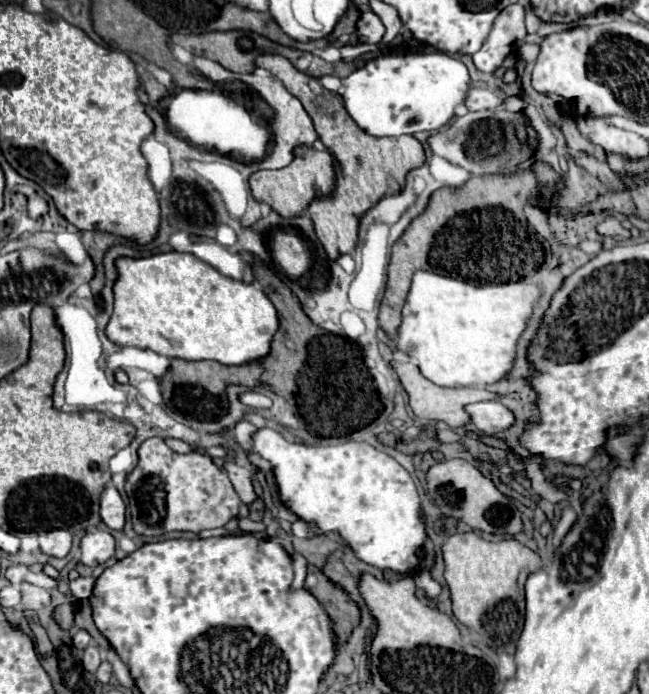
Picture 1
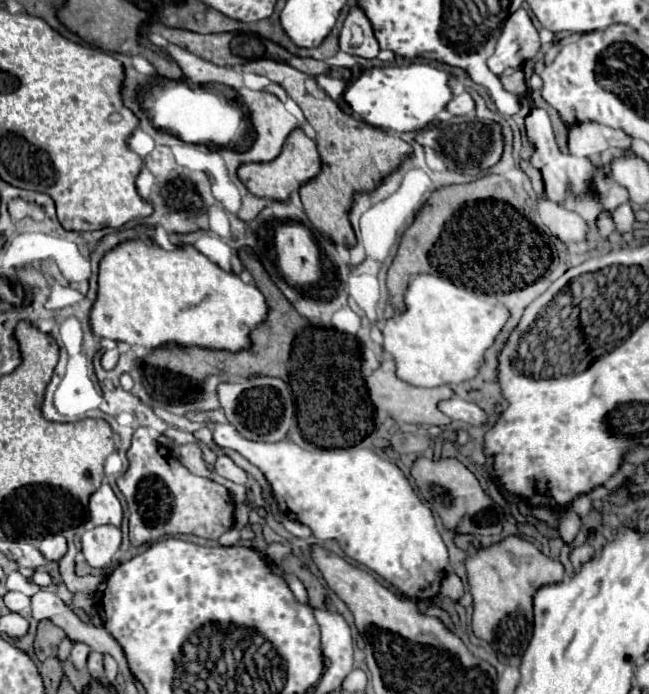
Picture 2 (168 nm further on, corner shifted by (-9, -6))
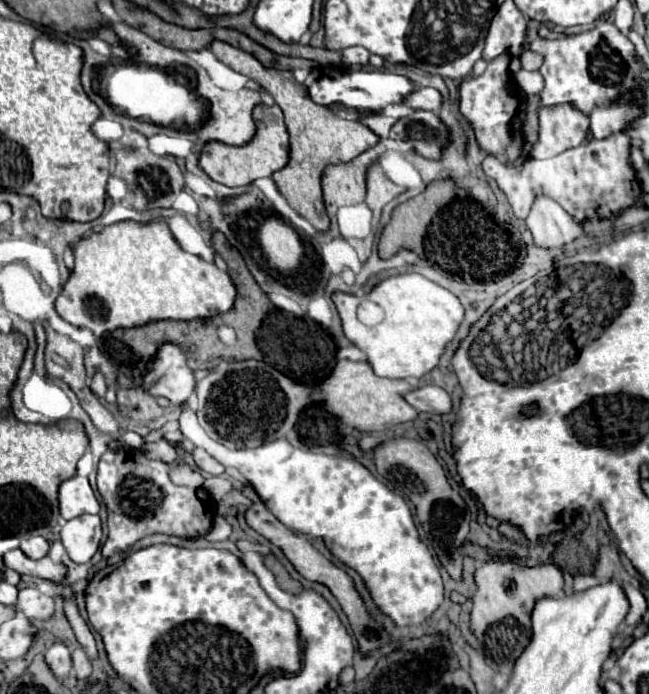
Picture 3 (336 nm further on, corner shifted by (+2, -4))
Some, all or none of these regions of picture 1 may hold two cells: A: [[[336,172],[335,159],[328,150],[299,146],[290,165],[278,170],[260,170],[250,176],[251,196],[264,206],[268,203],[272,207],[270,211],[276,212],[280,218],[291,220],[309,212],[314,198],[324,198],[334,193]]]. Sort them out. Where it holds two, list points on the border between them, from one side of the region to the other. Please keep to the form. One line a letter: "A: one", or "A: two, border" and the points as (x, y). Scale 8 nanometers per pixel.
A: one

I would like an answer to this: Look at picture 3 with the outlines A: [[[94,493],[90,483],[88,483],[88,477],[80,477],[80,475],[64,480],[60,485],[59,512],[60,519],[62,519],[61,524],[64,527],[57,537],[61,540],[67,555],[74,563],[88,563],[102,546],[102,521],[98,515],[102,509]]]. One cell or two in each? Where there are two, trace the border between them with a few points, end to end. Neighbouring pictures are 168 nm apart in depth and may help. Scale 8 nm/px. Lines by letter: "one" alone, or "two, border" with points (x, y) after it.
A: two, border (97, 514), (85, 513), (70, 518), (67, 521), (62, 521)

